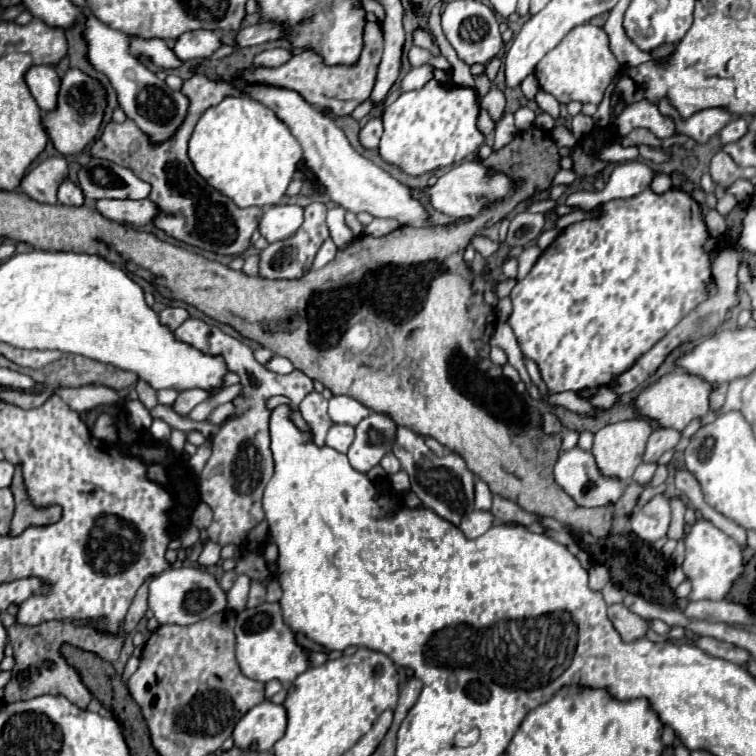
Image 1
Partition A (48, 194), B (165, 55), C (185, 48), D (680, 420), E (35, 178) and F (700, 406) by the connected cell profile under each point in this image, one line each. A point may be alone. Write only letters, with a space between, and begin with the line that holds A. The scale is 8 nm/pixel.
A E
B
C
D F

